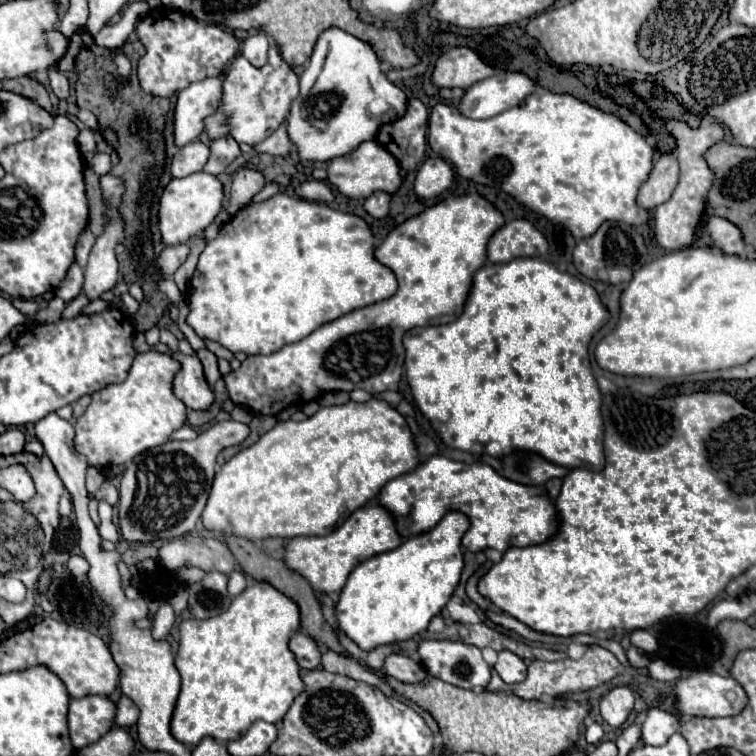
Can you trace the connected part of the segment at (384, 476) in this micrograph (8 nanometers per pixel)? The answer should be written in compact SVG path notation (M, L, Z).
M371 398L365 404L325 406L303 422L287 420L277 424L253 446L227 460L213 478L201 522L205 530L247 540L325 536L341 526L353 510L373 500L391 478L411 472L417 464L419 458L409 424L387 402Z

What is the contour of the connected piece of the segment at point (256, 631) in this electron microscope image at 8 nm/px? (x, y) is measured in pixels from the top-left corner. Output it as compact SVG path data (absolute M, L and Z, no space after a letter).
M255 582L243 590L227 612L209 620L183 620L179 626L179 648L175 652L175 666L181 677L181 692L171 716L171 734L175 740L195 746L205 736L217 742L241 738L255 720L279 724L291 702L303 692L299 666L287 648L291 634L299 630L299 608L291 598L275 590L267 582Z

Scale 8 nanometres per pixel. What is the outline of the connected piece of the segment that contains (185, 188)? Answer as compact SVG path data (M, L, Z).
M195 172L185 178L173 178L159 198L159 230L163 242L167 246L185 244L191 236L205 230L213 222L221 210L221 202L223 186L215 176L207 172Z

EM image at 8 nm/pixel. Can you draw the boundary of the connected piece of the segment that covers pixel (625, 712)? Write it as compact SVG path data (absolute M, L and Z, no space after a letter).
M617 686L613 688L609 694L605 694L601 698L601 716L603 720L613 726L619 728L625 724L625 720L629 718L631 710L633 710L633 692L629 686Z

